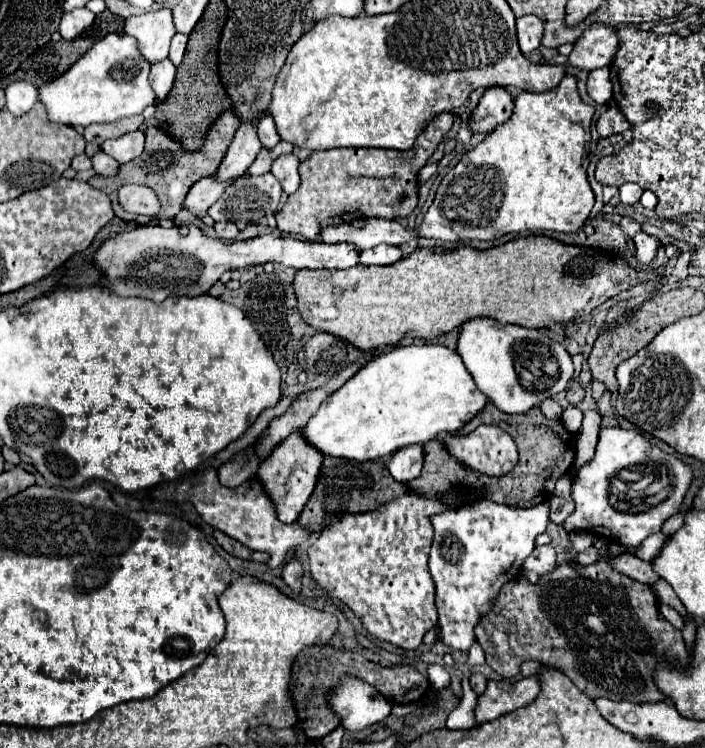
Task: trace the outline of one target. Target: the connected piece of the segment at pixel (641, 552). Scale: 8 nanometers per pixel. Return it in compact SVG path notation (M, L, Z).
M659 531L659 533L655 533L655 535L649 535L647 541L643 541L641 545L637 545L635 549L631 549L631 553L633 553L635 557L643 559L643 561L653 561L653 559L661 553L665 541L667 541L667 535Z

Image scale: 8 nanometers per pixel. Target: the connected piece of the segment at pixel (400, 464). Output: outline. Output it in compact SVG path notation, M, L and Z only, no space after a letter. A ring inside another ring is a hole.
M403 447L389 461L389 473L395 481L407 485L415 477L419 477L423 467L423 447Z

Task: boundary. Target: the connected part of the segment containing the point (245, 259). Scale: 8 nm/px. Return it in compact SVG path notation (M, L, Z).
M141 225L131 231L121 231L115 237L105 239L99 249L93 255L93 265L105 275L105 285L119 295L119 297L145 297L155 303L165 301L171 295L185 295L185 297L195 297L207 293L225 271L233 269L245 269L251 265L265 265L265 263L279 263L285 267L293 269L351 269L359 263L359 251L351 247L351 243L339 243L339 245L325 245L325 243L311 243L311 241L301 241L295 237L275 237L275 235L259 235L247 241L235 241L235 243L223 243L219 239L211 239L201 233L195 225L189 229L181 227L171 227L165 229L161 225Z

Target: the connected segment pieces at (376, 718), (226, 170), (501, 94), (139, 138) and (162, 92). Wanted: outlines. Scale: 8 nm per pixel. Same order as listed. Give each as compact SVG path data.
M359 679L339 683L331 695L331 705L341 717L341 725L349 731L361 731L381 723L391 711L391 701L385 699L375 687L359 683Z
M239 127L235 133L235 139L231 141L213 179L231 181L231 179L245 175L259 151L261 151L261 147L259 147L259 139L255 135L255 127Z
M489 87L481 99L477 109L471 115L473 133L489 133L495 125L507 121L513 113L513 97L503 87Z
M133 131L119 139L107 139L107 143L103 143L101 149L107 155L111 155L117 163L129 163L131 159L135 159L143 153L143 145L145 145L145 133Z
M169 57L151 67L151 79L149 81L157 93L157 103L163 101L167 97L167 93L171 91L173 81L175 81L175 65L171 63Z

